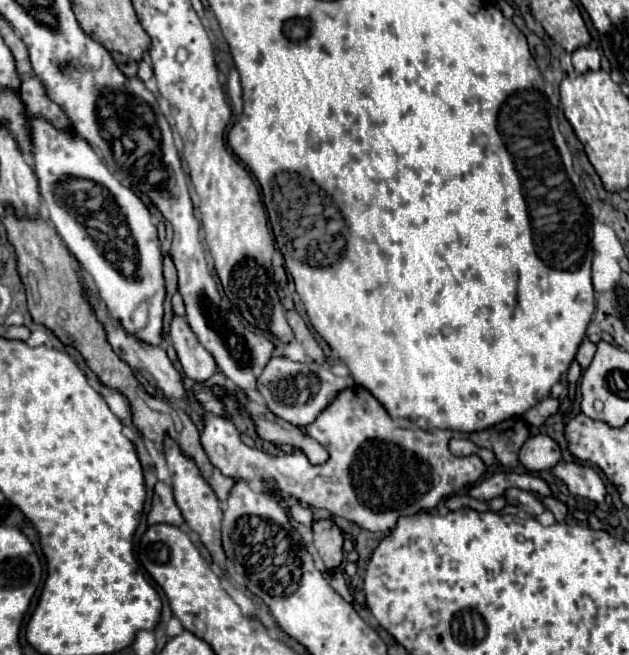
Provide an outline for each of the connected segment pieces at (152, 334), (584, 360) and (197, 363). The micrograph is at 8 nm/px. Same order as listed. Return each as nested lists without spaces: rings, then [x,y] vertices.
[[[28,115],[30,123],[32,123],[32,145],[34,145],[34,161],[36,161],[36,177],[38,177],[38,183],[40,183],[40,193],[48,205],[48,211],[50,211],[50,221],[54,223],[58,235],[64,239],[66,247],[70,249],[70,253],[78,259],[78,263],[82,265],[82,269],[88,273],[90,281],[94,281],[94,287],[98,289],[98,295],[102,297],[108,313],[120,323],[120,327],[130,333],[134,339],[138,341],[144,341],[148,345],[160,345],[162,343],[162,329],[164,329],[164,299],[166,299],[166,285],[164,285],[164,275],[162,275],[162,251],[160,251],[160,241],[158,241],[158,231],[156,226],[152,222],[152,215],[146,205],[134,195],[134,191],[130,191],[128,187],[120,185],[114,175],[106,169],[104,161],[96,155],[96,151],[86,143],[82,141],[74,131],[60,131],[56,127],[52,127],[48,121],[44,119],[32,119]]]
[[[584,339],[582,345],[580,345],[580,349],[578,349],[578,355],[576,355],[576,361],[580,363],[582,371],[588,369],[588,365],[590,365],[590,361],[592,361],[592,357],[594,357],[594,351],[596,351],[596,345],[594,345],[592,341]]]
[[[174,315],[174,321],[170,325],[170,341],[178,353],[178,361],[182,363],[184,373],[190,379],[204,383],[206,379],[210,379],[214,375],[216,363],[214,363],[212,355],[200,345],[196,335],[188,327],[186,319]]]

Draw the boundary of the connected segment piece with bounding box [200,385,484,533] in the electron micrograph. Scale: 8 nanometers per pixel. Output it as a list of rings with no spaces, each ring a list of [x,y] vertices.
[[[358,385],[344,389],[332,405],[306,427],[306,433],[328,449],[328,463],[312,465],[302,451],[272,457],[248,447],[240,441],[240,433],[230,421],[212,413],[204,417],[204,433],[200,441],[210,461],[226,477],[242,479],[246,483],[252,479],[264,483],[276,481],[276,487],[282,493],[296,497],[310,507],[322,507],[362,529],[380,533],[396,527],[398,517],[434,509],[442,499],[476,485],[484,473],[484,463],[478,455],[454,457],[450,453],[448,441],[456,437],[452,431],[440,431],[434,435],[422,429],[398,429],[392,425],[384,407]]]

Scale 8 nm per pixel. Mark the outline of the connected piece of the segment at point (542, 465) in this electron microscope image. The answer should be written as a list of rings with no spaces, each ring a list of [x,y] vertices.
[[[548,435],[528,437],[520,449],[520,463],[528,471],[548,471],[560,461],[560,447]]]

